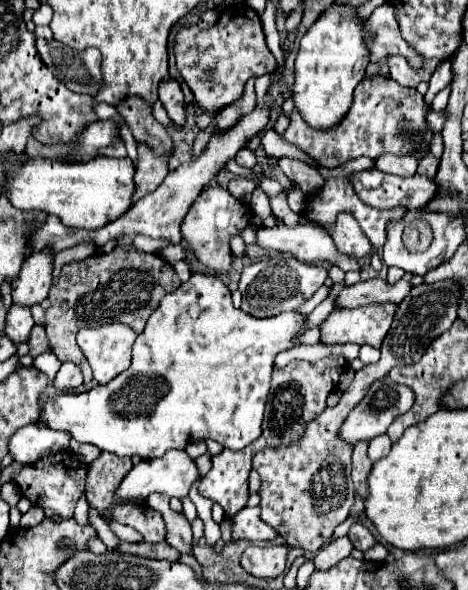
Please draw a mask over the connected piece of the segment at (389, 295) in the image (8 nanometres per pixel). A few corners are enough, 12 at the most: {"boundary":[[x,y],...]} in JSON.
{"boundary":[[414,274],[396,284],[382,278],[342,288],[336,302],[344,308],[372,302],[400,304],[410,294]]}

